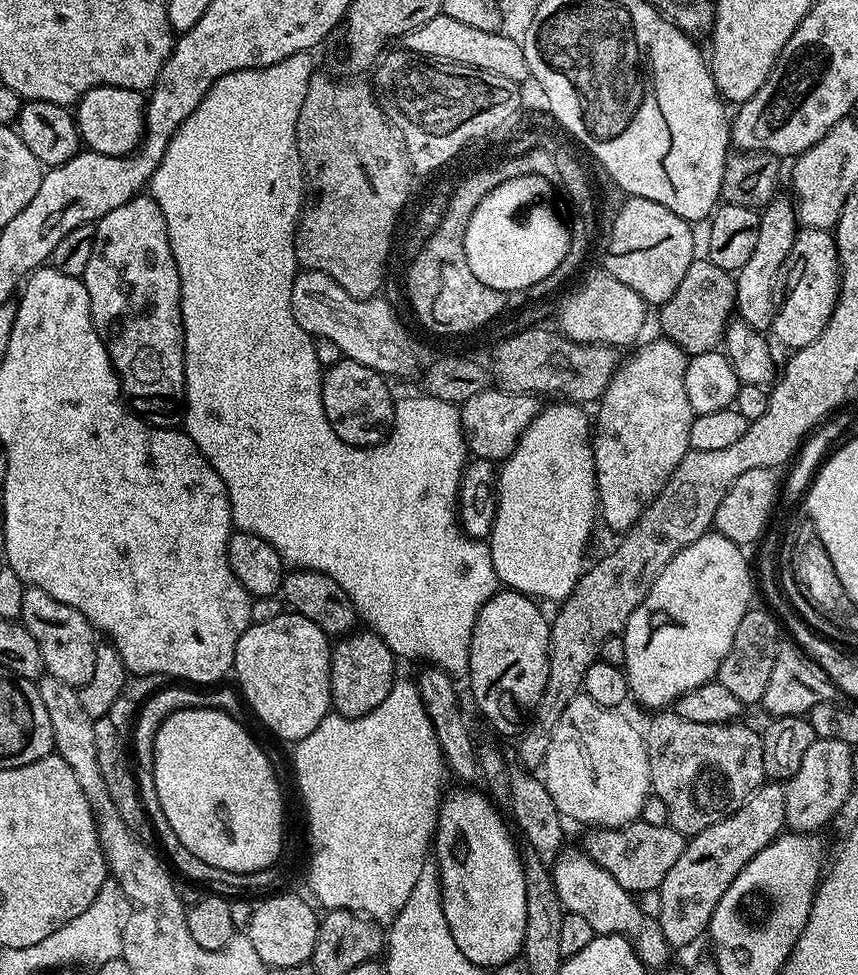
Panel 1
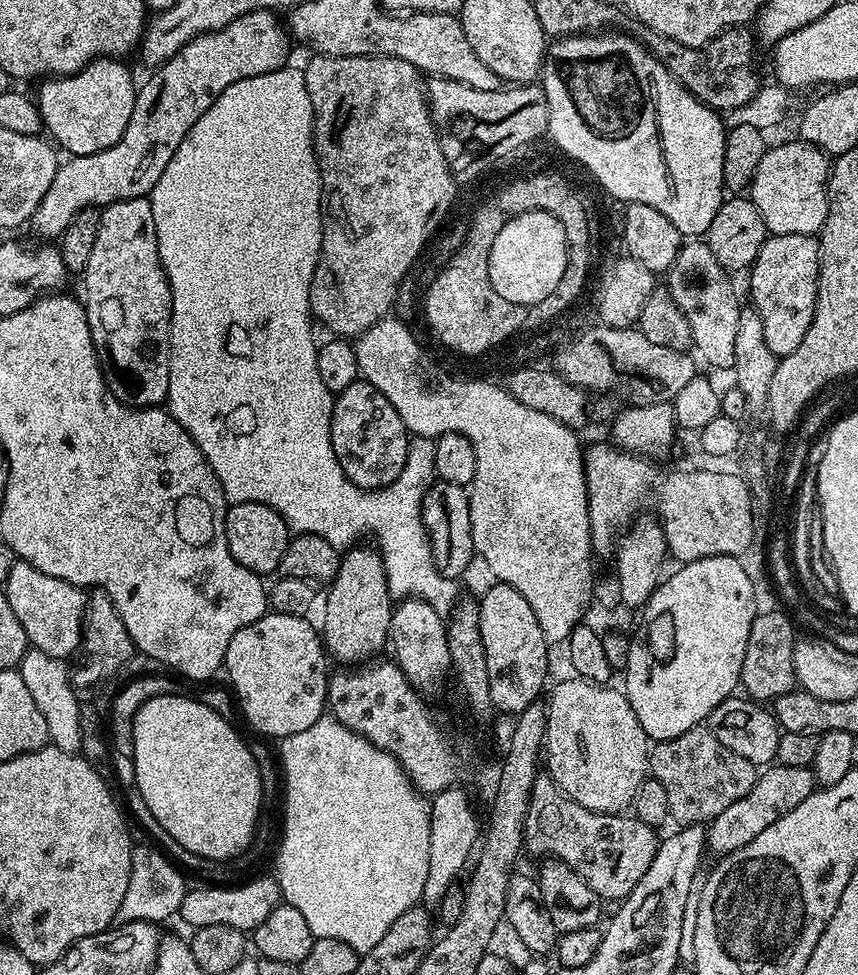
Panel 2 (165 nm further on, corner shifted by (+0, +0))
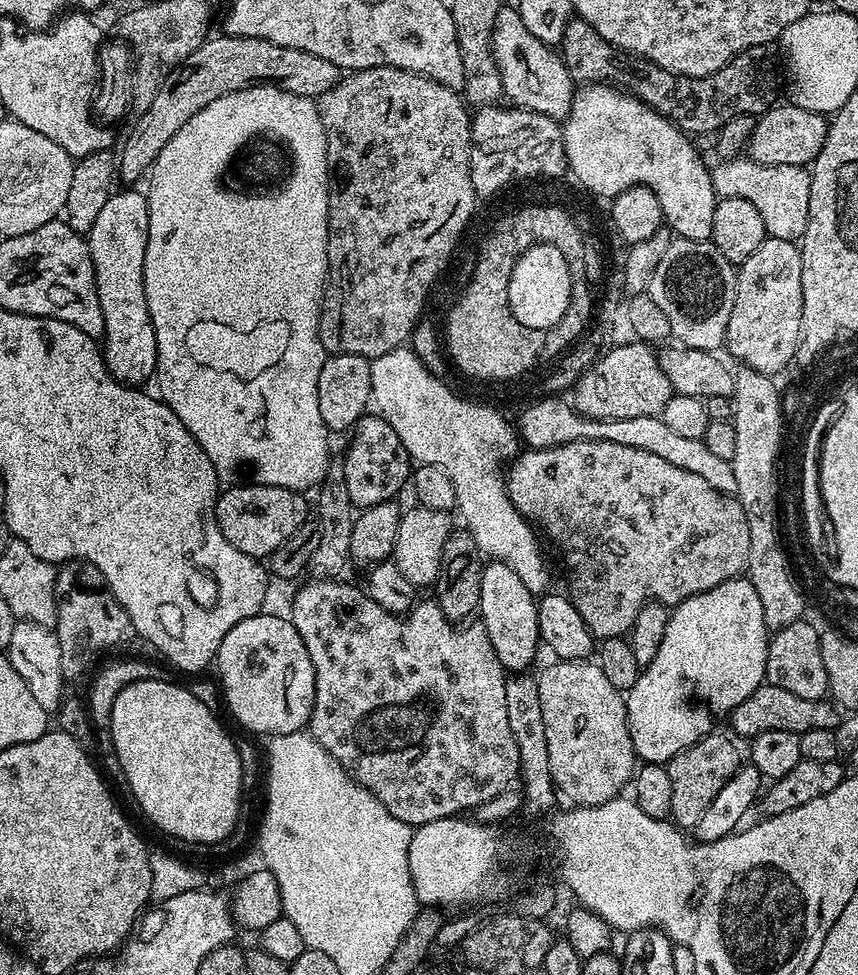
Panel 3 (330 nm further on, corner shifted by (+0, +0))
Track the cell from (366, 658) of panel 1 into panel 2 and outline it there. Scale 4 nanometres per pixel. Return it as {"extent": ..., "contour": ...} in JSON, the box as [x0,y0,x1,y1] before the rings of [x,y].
{"extent":[322,546,394,666],"contour":[[[353,546],[343,553],[340,565],[338,566],[338,570],[336,571],[336,577],[333,578],[333,580],[331,580],[330,583],[327,585],[328,597],[326,597],[325,600],[323,597],[322,600],[322,608],[324,604],[324,628],[322,624],[322,639],[324,642],[324,646],[327,655],[331,657],[333,661],[341,660],[341,665],[344,666],[359,666],[365,662],[371,661],[373,658],[379,657],[381,653],[383,653],[380,651],[382,651],[383,648],[385,651],[385,649],[387,649],[390,644],[390,641],[388,639],[388,631],[390,630],[390,618],[392,617],[392,609],[394,607],[394,597],[390,594],[390,590],[388,589],[384,563],[382,562],[379,551],[373,550],[371,547],[369,547],[370,549],[360,547],[364,546]]]}

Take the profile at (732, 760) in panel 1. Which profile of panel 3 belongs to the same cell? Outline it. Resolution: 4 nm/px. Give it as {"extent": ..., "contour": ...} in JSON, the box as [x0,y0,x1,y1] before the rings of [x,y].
{"extent":[666,730,742,829],"contour":[[[719,730],[713,731],[694,742],[694,746],[674,754],[674,758],[668,761],[666,767],[670,774],[670,786],[674,790],[670,801],[671,819],[681,829],[695,829],[698,818],[706,814],[706,806],[714,802],[714,794],[718,794],[718,790],[722,790],[722,786],[726,786],[726,782],[740,768],[742,757],[736,749],[737,741],[728,736],[723,736]]]}

